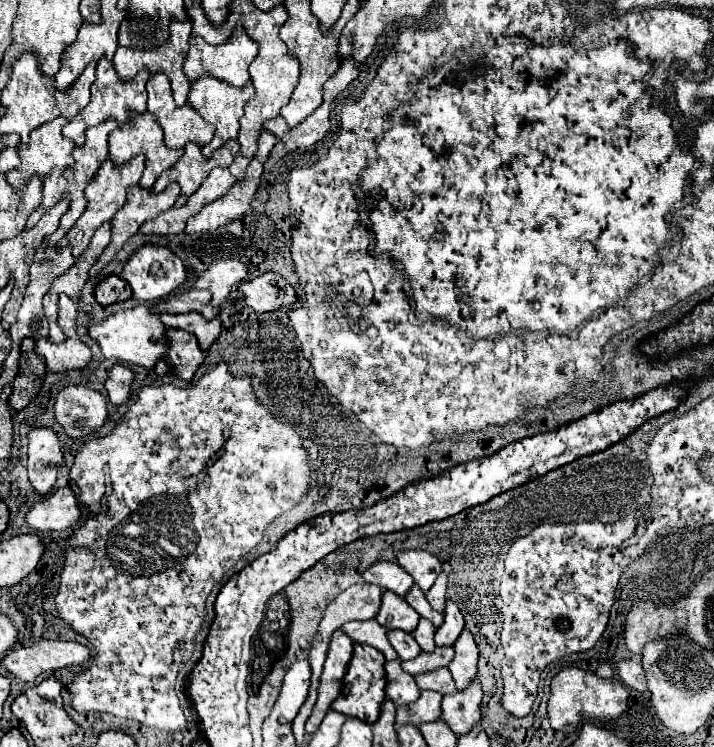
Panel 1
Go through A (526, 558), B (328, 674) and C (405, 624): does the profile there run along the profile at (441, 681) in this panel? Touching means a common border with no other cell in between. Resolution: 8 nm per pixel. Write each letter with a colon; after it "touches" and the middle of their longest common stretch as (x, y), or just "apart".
A: apart
B: apart
C: apart

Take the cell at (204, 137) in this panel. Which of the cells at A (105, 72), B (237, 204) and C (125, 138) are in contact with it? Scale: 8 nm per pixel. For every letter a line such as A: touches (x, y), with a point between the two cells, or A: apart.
A: touches (146, 93)
B: apart
C: touches (162, 132)

